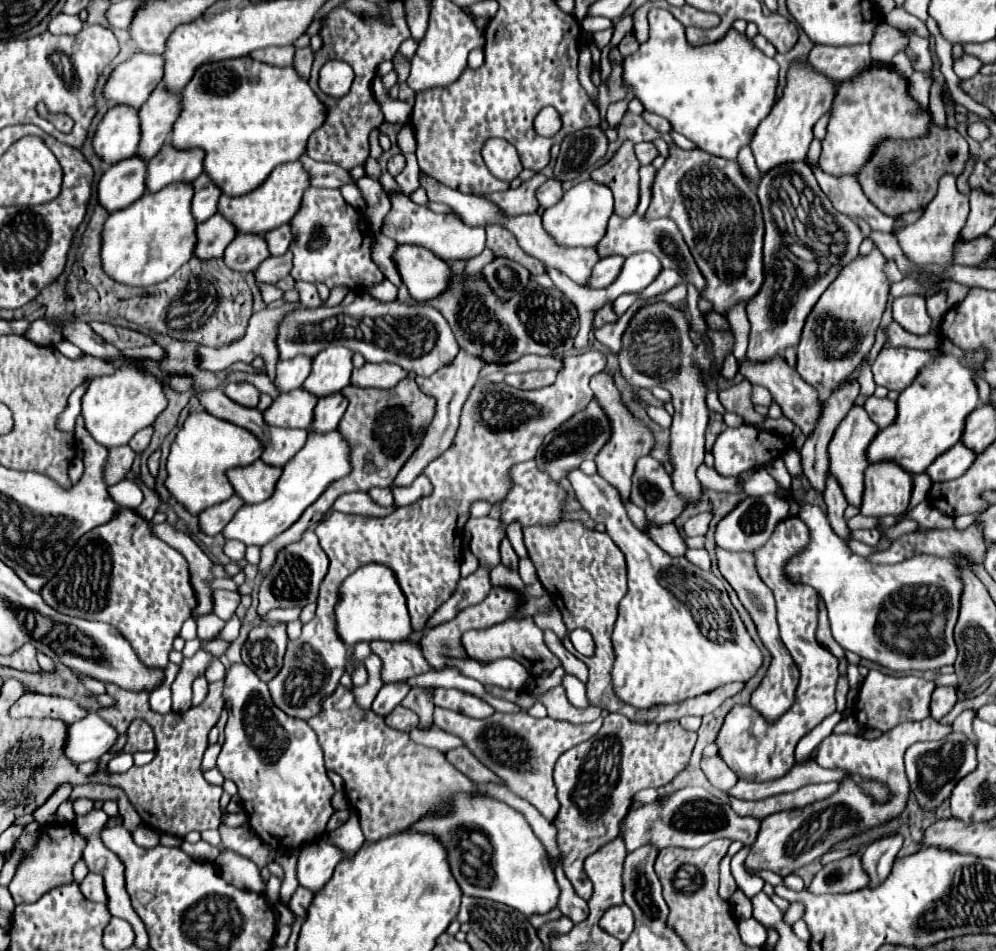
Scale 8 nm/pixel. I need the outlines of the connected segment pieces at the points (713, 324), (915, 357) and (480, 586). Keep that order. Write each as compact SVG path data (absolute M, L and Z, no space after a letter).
M715 311L706 313L704 319L707 326L711 327L711 329L726 331L730 327L728 320Z
M887 347L879 353L871 371L877 385L883 385L891 391L903 391L905 387L909 387L913 377L917 377L919 369L927 361L927 351L909 347Z
M479 567L473 575L469 575L467 579L461 579L457 583L453 595L437 609L437 615L433 615L433 619L429 619L429 623L425 627L431 629L437 623L447 623L461 609L481 603L487 597L487 591L489 591L489 569Z

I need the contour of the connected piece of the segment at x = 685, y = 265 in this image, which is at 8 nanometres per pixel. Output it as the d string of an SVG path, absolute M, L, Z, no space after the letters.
M611 215L609 223L607 223L607 233L605 239L601 239L601 243L597 243L595 251L599 253L599 257L609 257L609 255L623 255L629 257L637 251L651 251L661 259L663 267L675 269L683 275L683 281L693 283L699 291L705 287L705 279L693 259L693 255L689 253L689 247L685 245L681 231L677 229L677 225L671 219L645 219L641 215L631 215L631 217L619 217L619 215Z

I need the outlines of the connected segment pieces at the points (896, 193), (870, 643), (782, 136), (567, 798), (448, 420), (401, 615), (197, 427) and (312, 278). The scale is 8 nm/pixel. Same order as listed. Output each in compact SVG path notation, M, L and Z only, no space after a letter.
M931 123L929 135L913 139L913 143L893 143L893 139L881 143L881 147L873 151L873 159L865 163L865 167L861 167L861 175L857 175L857 181L865 191L867 199L879 211L897 219L907 211L915 211L929 205L933 195L937 193L939 177L945 173L963 173L967 157L969 147L953 127L939 127Z
M797 501L797 503L799 503L797 515L809 527L811 539L809 545L803 547L803 551L799 551L793 559L785 563L783 571L791 583L811 585L821 595L827 607L835 641L847 651L853 651L863 659L871 659L897 673L939 671L943 665L953 665L957 659L953 627L957 623L959 597L963 589L957 567L953 567L949 559L941 559L933 555L915 555L897 565L869 563L869 559L851 553L847 543L833 533L821 507L807 501Z
M799 61L793 63L787 75L783 97L777 99L769 117L765 119L765 123L757 127L749 143L761 175L783 163L797 163L807 157L809 143L813 141L813 125L819 121L821 115L825 115L831 109L831 103L833 103L833 81L813 71L809 63Z
M607 713L601 729L597 731L597 735L593 735L593 739L565 751L559 757L555 765L555 785L557 785L559 803L561 803L561 811L555 819L557 845L563 853L563 871L579 897L589 901L593 895L593 885L589 877L585 875L583 861L589 855L593 855L593 851L599 851L605 843L611 843L619 835L619 821L627 815L633 795L637 791L647 787L663 787L671 783L687 767L695 741L697 741L697 733L685 731L677 721L669 721L661 725L635 723L635 721L629 721L625 715Z
M463 349L461 353L457 355L457 359L439 369L437 373L433 373L431 377L415 377L419 389L427 395L433 395L437 399L437 409L435 409L435 417L431 421L431 425L425 429L425 435L421 439L421 445L417 447L417 451L411 455L411 459L401 467L399 475L395 477L395 485L411 485L415 481L415 477L419 477L419 473L423 471L423 467L433 461L435 457L439 457L443 451L449 449L449 443L453 443L455 439L455 433L457 433L457 427L459 427L459 415L461 415L461 407L471 391L471 387L477 383L479 379L479 369L483 367L485 363L479 359L479 357L473 357L473 355L467 355Z
M377 563L363 565L355 573L351 573L341 589L339 589L339 603L335 605L337 617L337 633L347 647L353 647L359 641L405 641L411 635L409 613L405 605L405 595L397 583L395 573Z
M207 411L191 413L171 445L171 453L167 459L169 475L165 485L179 503L183 503L193 515L199 515L207 507L223 503L235 493L225 471L231 467L249 465L257 461L261 453L263 445L249 429L233 425L225 419L217 419Z
M309 187L291 227L295 231L295 239L289 247L293 253L291 277L295 281L325 283L329 289L357 289L371 287L385 279L371 259L371 231L367 229L367 223L357 209L343 201L339 189Z

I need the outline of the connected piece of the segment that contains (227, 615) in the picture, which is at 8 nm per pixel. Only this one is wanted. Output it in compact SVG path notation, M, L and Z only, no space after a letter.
M223 589L215 591L215 607L213 607L213 611L223 621L229 621L233 617L237 605L239 605L239 593L235 593L235 591L223 591Z

